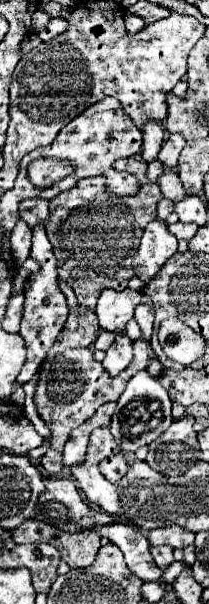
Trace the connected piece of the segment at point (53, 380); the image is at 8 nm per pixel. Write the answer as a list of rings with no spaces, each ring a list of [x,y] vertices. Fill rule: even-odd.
[[[134,341],[134,361],[126,371],[122,371],[118,377],[110,377],[98,361],[94,361],[94,355],[90,349],[66,349],[64,353],[56,355],[50,359],[50,363],[44,363],[40,367],[40,379],[38,387],[34,391],[34,403],[40,413],[40,419],[48,425],[50,429],[50,449],[46,455],[40,459],[40,465],[50,477],[60,477],[62,473],[62,449],[70,437],[70,431],[82,425],[94,411],[108,403],[108,401],[118,401],[122,395],[128,379],[146,369],[148,361],[152,359],[152,349],[148,341]]]

